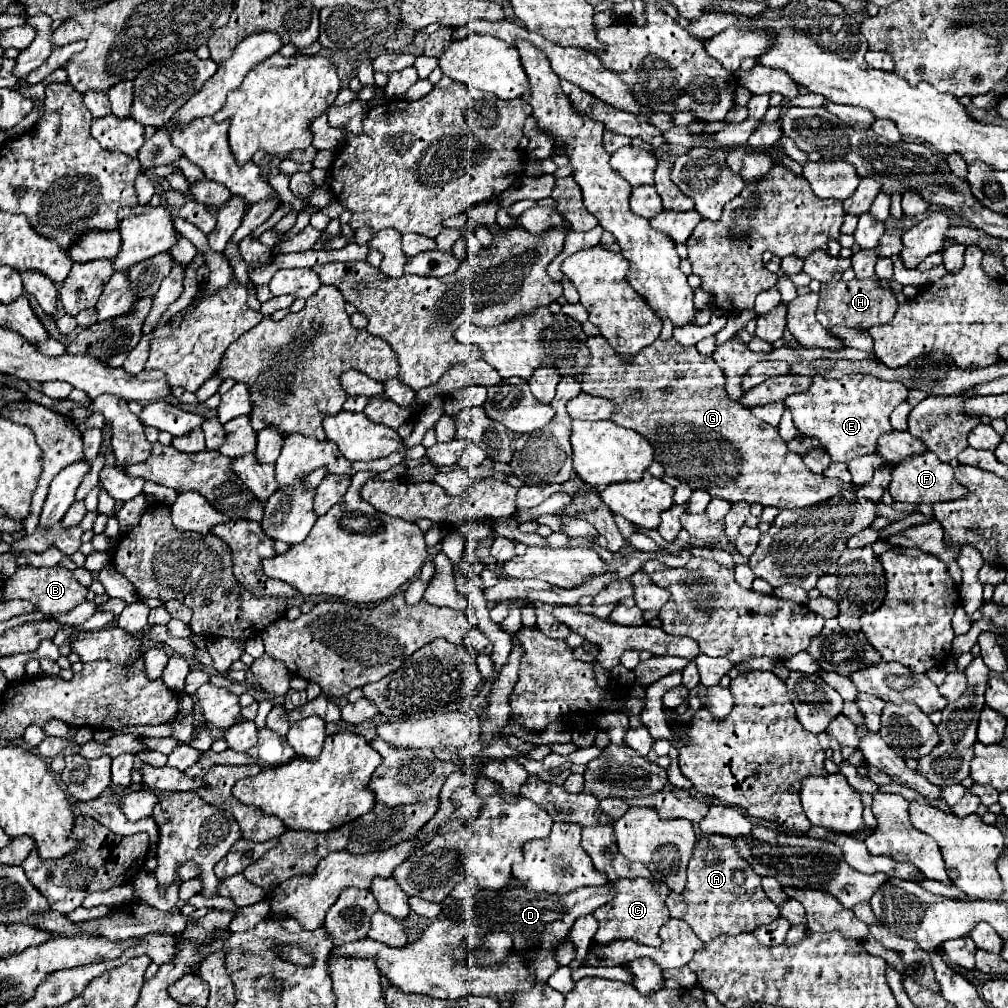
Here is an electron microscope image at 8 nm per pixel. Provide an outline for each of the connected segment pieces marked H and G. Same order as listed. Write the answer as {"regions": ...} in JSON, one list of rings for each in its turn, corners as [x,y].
{"regions":[[[[852,279],[852,281],[830,281],[820,287],[820,301],[818,301],[818,311],[816,319],[822,323],[822,327],[830,329],[834,325],[846,325],[852,329],[868,331],[874,325],[890,323],[894,317],[894,311],[898,309],[896,295],[890,289],[884,289],[878,281],[874,279]]],[[[602,335],[588,337],[586,345],[590,347],[590,363],[586,365],[582,391],[612,401],[612,421],[626,429],[634,429],[644,439],[648,439],[648,443],[654,447],[654,461],[658,461],[664,471],[678,481],[686,481],[692,489],[704,489],[712,497],[720,497],[730,503],[746,501],[760,503],[762,507],[780,509],[800,509],[816,505],[840,493],[842,481],[812,473],[804,465],[800,455],[788,451],[786,441],[778,435],[776,427],[756,419],[748,407],[728,399],[724,389],[726,375],[714,363],[712,355],[702,355],[694,345],[686,347],[674,339],[658,339],[650,347],[642,349],[632,359],[632,363],[624,363]]]]}

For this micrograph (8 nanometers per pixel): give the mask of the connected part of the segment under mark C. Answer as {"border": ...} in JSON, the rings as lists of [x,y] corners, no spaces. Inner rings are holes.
{"border":[[[638,877],[638,879],[620,879],[620,881],[610,883],[610,885],[616,889],[616,897],[608,905],[602,905],[594,911],[594,917],[600,923],[600,927],[594,935],[594,941],[598,945],[606,945],[614,939],[632,939],[640,945],[660,947],[662,939],[658,937],[658,931],[666,923],[666,919],[670,919],[666,903],[664,903],[670,889],[664,883],[652,885],[650,879],[642,879],[642,877]]]}

